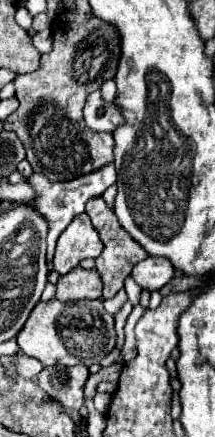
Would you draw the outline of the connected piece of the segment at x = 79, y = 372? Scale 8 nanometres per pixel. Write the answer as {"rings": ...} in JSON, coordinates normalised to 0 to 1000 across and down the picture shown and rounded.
{"rings":[[[237,835],[209,840],[181,854],[181,881],[191,890],[274,918],[312,936],[367,941],[386,931],[386,881],[414,863],[414,849],[395,835]]]}

